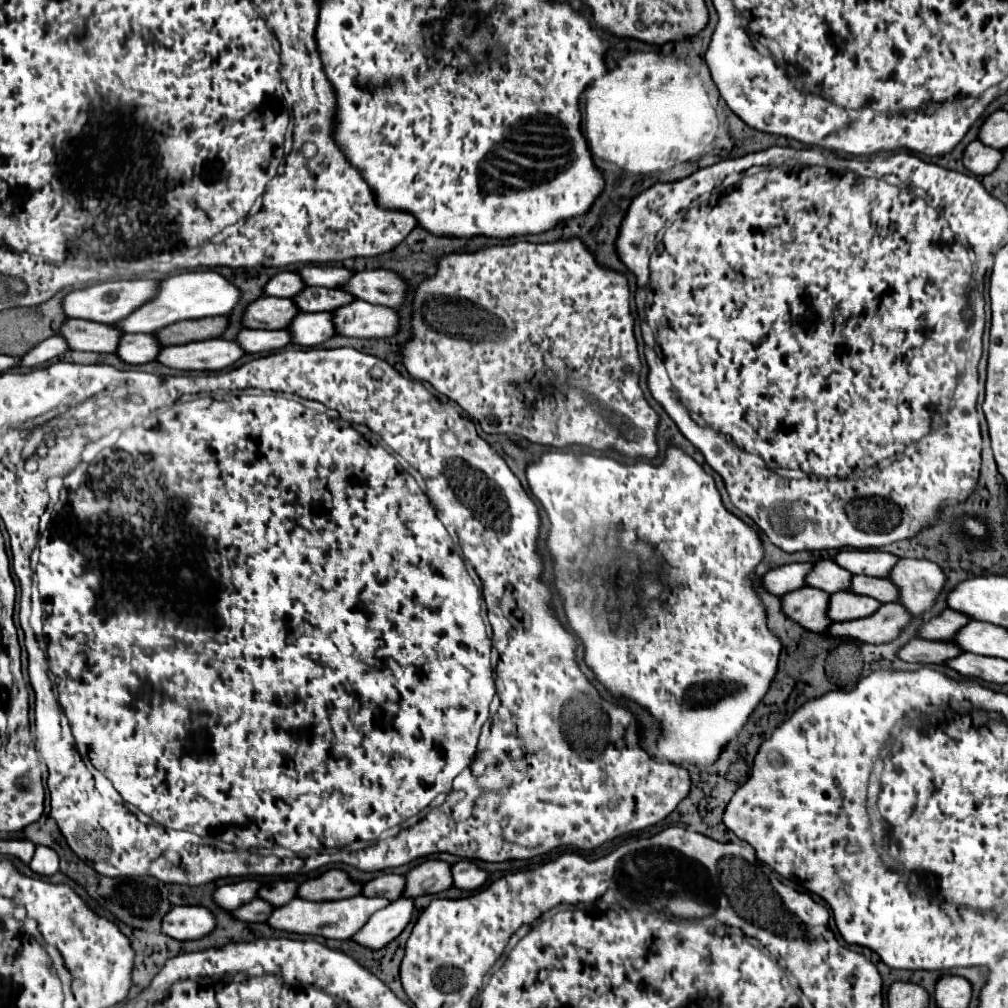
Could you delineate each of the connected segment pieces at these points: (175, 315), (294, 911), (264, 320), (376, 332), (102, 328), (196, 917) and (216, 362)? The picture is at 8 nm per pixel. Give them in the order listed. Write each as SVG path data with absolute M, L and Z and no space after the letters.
M208 269L208 271L184 271L178 275L170 275L164 281L160 281L160 291L152 303L146 303L140 307L140 311L134 311L128 315L128 319L122 319L118 327L124 333L154 333L160 331L172 323L188 321L188 319L204 319L204 317L216 317L216 315L228 315L232 309L240 303L242 291L230 283L220 273Z
M356 895L350 899L338 899L338 901L308 901L308 899L292 899L292 903L286 903L284 907L274 909L274 913L268 919L268 925L274 929L290 931L290 933L304 933L304 935L320 935L326 939L350 939L360 931L368 919L384 909L390 901L384 897L366 897Z
M260 297L244 315L244 325L250 329L286 329L300 313L292 299Z
M352 301L334 313L336 333L356 339L390 339L400 329L400 315L392 307Z
M68 319L62 325L60 335L68 339L70 349L114 353L124 333L116 325L96 323L96 321L86 321L86 319Z
M182 905L174 907L164 917L162 929L166 935L180 941L202 939L216 929L216 917L204 905Z
M208 339L176 347L164 347L158 361L180 371L222 371L242 359L246 351L236 341Z

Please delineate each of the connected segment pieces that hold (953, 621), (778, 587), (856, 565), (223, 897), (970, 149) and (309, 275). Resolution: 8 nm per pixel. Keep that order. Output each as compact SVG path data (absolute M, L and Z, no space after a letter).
M946 609L936 619L920 627L920 637L930 641L950 641L966 623L970 623L970 617L964 613L956 613L954 609Z
M790 563L790 565L782 565L782 567L776 567L772 571L768 571L762 581L764 581L764 587L782 597L794 589L800 589L806 585L806 577L808 573L812 571L814 563Z
M846 549L840 551L834 559L840 567L852 571L852 575L870 575L870 577L888 577L892 567L900 561L900 557L886 551L860 551Z
M244 879L244 881L232 883L232 885L224 885L224 887L216 889L214 899L216 899L216 903L220 907L234 911L234 909L250 903L252 899L256 899L260 887L262 887L260 881L256 881L256 879Z
M978 139L972 141L964 151L964 167L978 177L996 171L1000 161L1002 161L1002 151L988 145L984 147L984 143Z
M306 265L300 269L300 273L302 273L304 283L326 287L326 289L340 289L354 275L354 271L346 267L318 267L318 265Z

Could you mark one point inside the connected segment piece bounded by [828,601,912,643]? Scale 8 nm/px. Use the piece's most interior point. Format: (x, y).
(885, 625)

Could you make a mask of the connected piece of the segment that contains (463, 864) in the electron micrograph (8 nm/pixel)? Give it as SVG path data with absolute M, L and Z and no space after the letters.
M468 859L458 861L452 867L452 875L454 875L454 885L460 889L478 889L488 879L488 871L476 867L476 863Z

